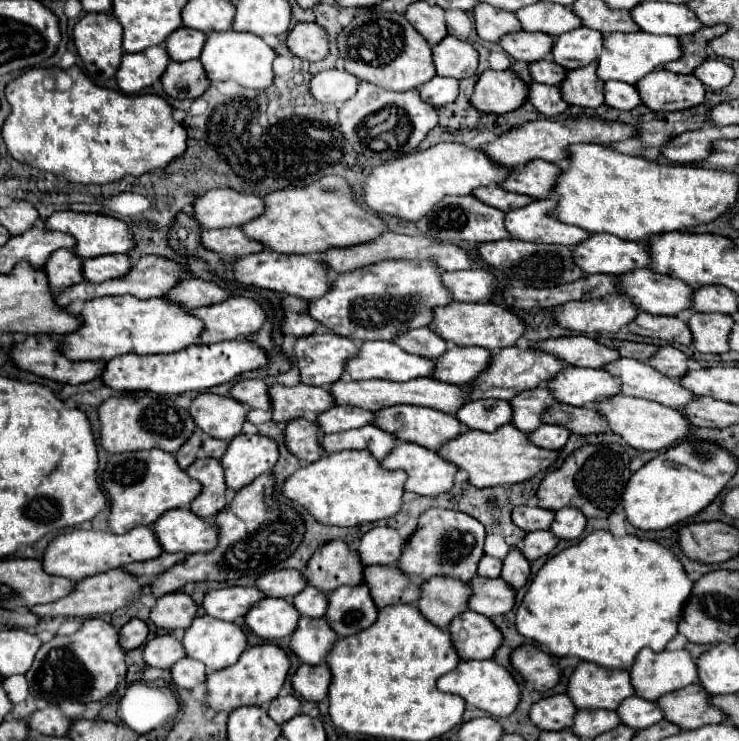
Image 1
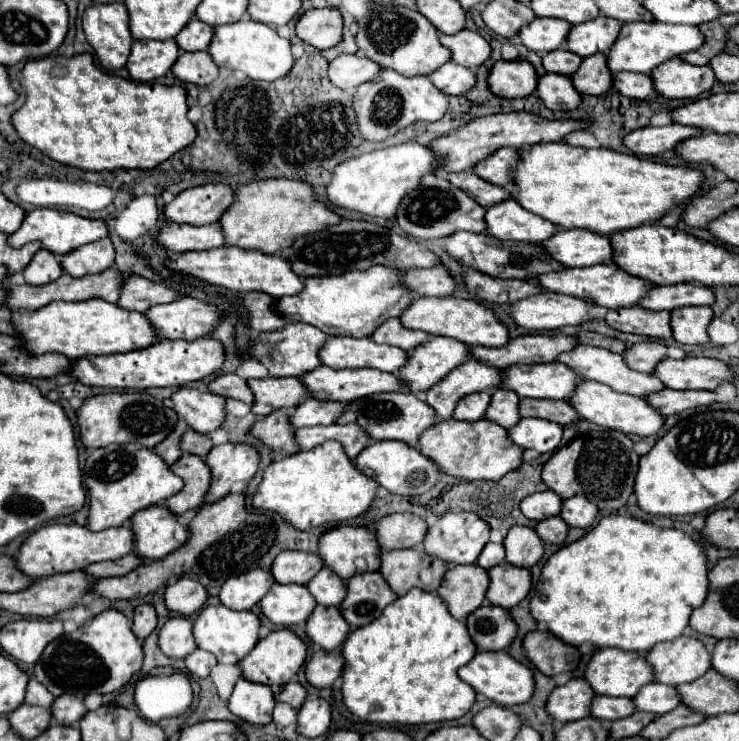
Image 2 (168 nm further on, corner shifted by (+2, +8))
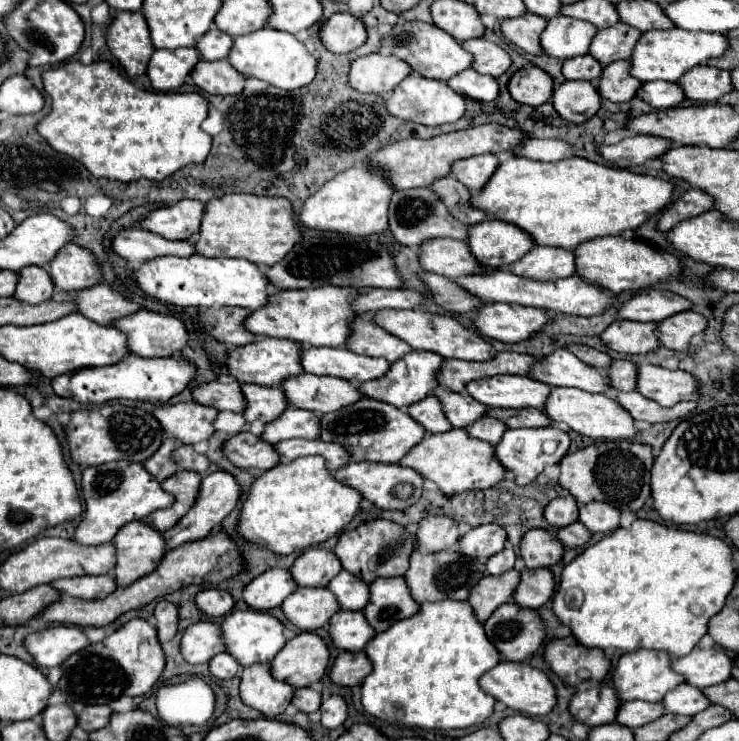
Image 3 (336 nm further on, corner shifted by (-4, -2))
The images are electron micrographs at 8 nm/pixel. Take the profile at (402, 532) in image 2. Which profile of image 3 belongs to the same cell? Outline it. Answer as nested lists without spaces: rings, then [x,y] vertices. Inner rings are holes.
[[[427,516],[417,532],[417,546],[427,552],[441,552],[459,542],[459,522],[447,516]]]

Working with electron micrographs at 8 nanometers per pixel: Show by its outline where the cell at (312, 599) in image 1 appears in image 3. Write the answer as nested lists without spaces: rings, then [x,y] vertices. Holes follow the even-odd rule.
[[[341,570],[327,588],[337,596],[343,610],[363,610],[369,602],[369,584],[347,570]]]

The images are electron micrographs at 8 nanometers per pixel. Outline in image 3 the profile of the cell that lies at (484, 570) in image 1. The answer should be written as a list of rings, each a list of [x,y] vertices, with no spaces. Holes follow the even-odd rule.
[[[505,548],[487,560],[487,572],[493,572],[493,574],[503,574],[513,566],[515,566],[515,552],[511,548]]]

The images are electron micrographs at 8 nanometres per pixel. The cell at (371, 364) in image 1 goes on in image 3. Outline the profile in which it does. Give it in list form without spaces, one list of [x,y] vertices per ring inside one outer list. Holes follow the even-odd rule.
[[[303,348],[301,368],[315,376],[335,376],[349,382],[365,382],[379,378],[389,370],[383,358],[369,358],[349,352],[347,348]]]

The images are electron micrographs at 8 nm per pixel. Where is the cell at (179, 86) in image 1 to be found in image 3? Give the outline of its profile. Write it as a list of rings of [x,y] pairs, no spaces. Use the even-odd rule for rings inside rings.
[[[201,60],[193,74],[191,74],[193,82],[209,92],[209,94],[239,94],[245,86],[245,76],[241,72],[237,72],[227,60],[221,62],[207,62]]]

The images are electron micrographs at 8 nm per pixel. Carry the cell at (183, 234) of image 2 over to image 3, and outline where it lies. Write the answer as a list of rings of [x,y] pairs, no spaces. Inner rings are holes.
[[[125,228],[113,236],[111,248],[117,256],[125,258],[131,268],[137,268],[141,262],[157,256],[191,256],[195,254],[193,244],[187,240],[161,240],[157,234],[151,234],[141,228]]]

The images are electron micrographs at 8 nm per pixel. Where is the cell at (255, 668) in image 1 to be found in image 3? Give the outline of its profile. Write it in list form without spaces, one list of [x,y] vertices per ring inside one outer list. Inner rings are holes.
[[[301,632],[285,644],[271,664],[273,676],[289,682],[293,688],[309,686],[321,680],[329,664],[329,648],[315,632]]]

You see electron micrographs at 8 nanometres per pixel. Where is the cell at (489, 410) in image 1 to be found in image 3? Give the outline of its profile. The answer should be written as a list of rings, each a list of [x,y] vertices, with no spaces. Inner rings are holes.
[[[437,386],[437,388],[433,388],[431,394],[441,402],[443,412],[453,428],[469,426],[469,422],[475,422],[487,410],[479,402],[473,402],[473,398],[469,398],[469,394],[465,394],[465,392],[455,394],[455,392],[449,392],[449,390]]]

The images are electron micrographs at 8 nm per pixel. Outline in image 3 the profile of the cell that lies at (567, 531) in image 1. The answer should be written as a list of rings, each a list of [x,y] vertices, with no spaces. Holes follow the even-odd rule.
[[[591,502],[585,506],[579,506],[579,520],[591,530],[591,532],[613,532],[619,528],[621,512],[615,506],[609,506],[607,502]]]

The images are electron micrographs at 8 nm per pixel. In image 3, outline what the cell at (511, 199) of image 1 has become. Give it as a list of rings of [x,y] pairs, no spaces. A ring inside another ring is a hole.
[[[453,176],[439,178],[437,182],[431,184],[431,190],[441,198],[441,202],[447,206],[449,214],[453,218],[457,218],[461,224],[471,226],[471,224],[485,220],[485,214],[481,214],[481,210],[473,210],[469,206],[471,192],[465,186],[461,186],[461,182],[457,182],[457,178],[453,178]]]

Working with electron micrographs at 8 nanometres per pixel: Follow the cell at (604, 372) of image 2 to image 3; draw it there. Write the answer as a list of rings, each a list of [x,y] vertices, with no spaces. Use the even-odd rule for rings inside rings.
[[[559,348],[531,364],[529,378],[549,386],[575,386],[587,392],[613,392],[605,370],[585,366],[569,350]]]

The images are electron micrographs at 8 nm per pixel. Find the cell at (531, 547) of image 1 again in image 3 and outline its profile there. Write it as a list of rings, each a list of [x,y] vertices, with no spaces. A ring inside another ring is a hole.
[[[573,522],[557,532],[557,538],[567,546],[567,548],[577,548],[587,544],[587,540],[593,536],[591,530],[587,530],[581,522]]]

